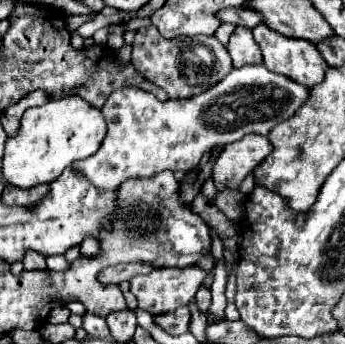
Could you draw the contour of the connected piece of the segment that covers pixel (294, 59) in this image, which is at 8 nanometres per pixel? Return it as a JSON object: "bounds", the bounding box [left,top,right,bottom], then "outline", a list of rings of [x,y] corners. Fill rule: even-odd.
{"bounds":[252,25,326,87],"outline":[[[258,25],[252,29],[254,33],[254,41],[260,45],[262,49],[262,57],[264,57],[264,65],[274,71],[274,73],[282,73],[290,79],[294,79],[296,83],[302,83],[304,87],[312,87],[322,83],[324,79],[324,71],[326,71],[326,61],[322,59],[322,55],[316,51],[314,43],[308,43],[304,39],[290,39],[286,35],[276,33],[274,29],[266,27],[266,25]]]}

